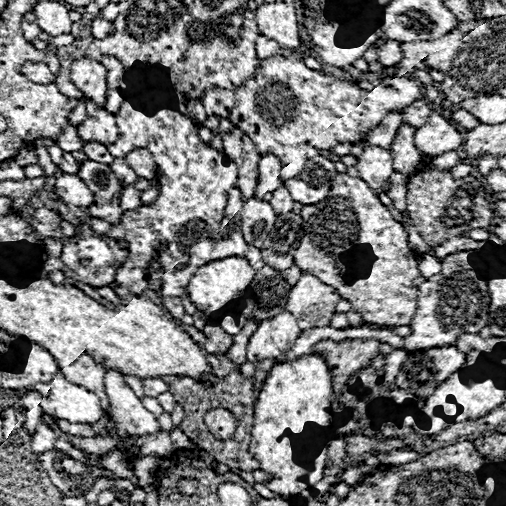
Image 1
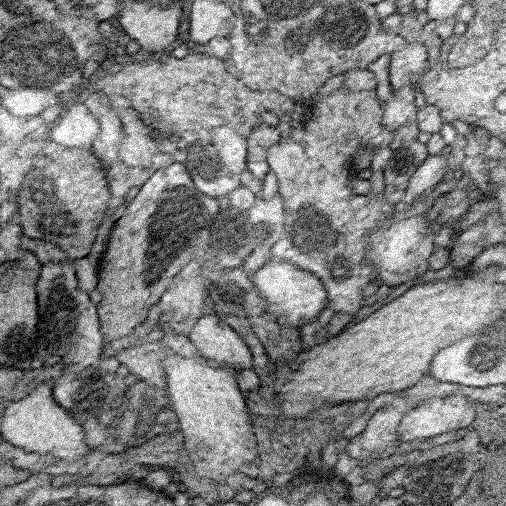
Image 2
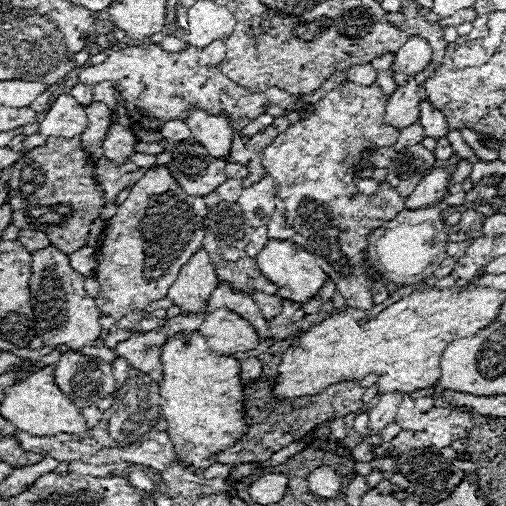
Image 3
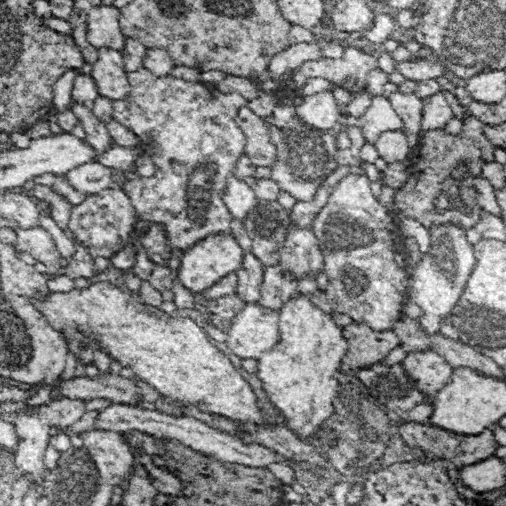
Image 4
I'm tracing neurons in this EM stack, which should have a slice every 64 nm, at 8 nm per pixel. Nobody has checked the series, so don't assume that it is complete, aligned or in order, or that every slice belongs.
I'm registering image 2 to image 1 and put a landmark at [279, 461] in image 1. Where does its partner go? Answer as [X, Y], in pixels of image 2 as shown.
[232, 463]

